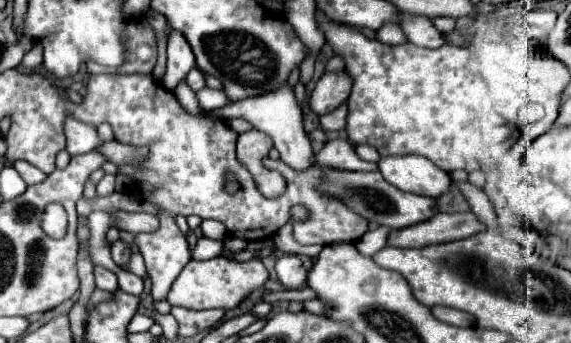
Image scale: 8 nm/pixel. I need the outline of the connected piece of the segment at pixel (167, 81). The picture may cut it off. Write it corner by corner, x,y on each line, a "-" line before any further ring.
171,30
167,44
167,72
161,80
163,86
167,90
175,90
177,82
185,78
193,66
195,66
195,56
191,52
187,38
181,32

